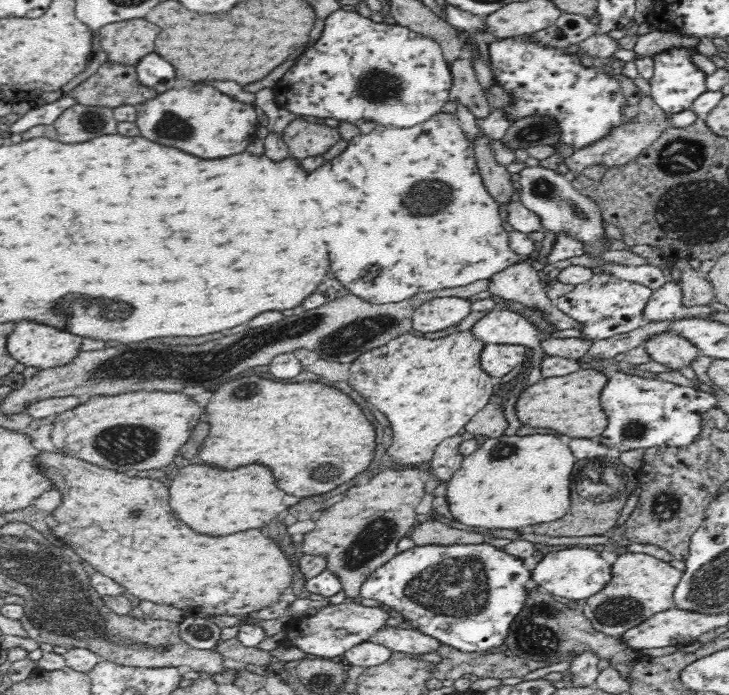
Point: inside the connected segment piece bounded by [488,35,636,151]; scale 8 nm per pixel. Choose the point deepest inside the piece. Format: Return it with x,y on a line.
587,102

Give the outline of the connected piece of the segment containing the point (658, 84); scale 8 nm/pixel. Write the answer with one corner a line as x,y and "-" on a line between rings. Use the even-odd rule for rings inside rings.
673,49
658,53
654,56
654,74
649,80
651,86
650,97
665,112
671,115
677,112
688,110
690,105
706,92
705,78
707,73
696,68
690,62
690,54
695,49

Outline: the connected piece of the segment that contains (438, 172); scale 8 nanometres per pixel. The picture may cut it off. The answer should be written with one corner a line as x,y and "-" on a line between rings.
438,112
436,116
426,122
410,128
376,125
370,134
356,136
348,144
344,154
340,154
332,162
326,162
324,166
320,166
318,170
314,170
310,174
308,182
312,182
312,186
320,186
320,190
316,190
316,206
320,206
320,210
324,210
324,214
320,214
320,226
324,226
330,270
334,272
336,280
348,290
350,295
358,296
358,298
374,304
400,302
400,300
412,298
420,292
456,288
456,286
466,286
480,279
491,278
508,266
518,263
521,256
509,247
509,233
502,229
503,207
494,202
492,197
486,193
474,153
473,145
466,140
464,129
461,128
457,115

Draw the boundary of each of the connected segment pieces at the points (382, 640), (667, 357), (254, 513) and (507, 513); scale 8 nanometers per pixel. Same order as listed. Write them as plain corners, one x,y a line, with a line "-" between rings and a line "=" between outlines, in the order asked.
385,626
368,638
367,641
381,644
393,653
401,652
402,654
418,657
423,654
438,653
441,644
439,640
414,629
398,629
=
674,329
665,330
644,339
642,346
648,351
652,360
668,365
673,370
679,370
690,364
700,351
697,346
685,339
=
192,465
182,468
170,484
170,508
186,522
196,534
228,536
268,524
278,514
285,514
282,490
276,486
274,476
264,466
246,466
240,470
218,470
212,466
=
532,434
532,436
508,436
485,438
484,443
471,456
464,458
456,474
447,480
445,499
453,520
469,527
492,531
530,530
530,524
552,522
571,509
570,474
574,466
574,456
566,442
550,434

